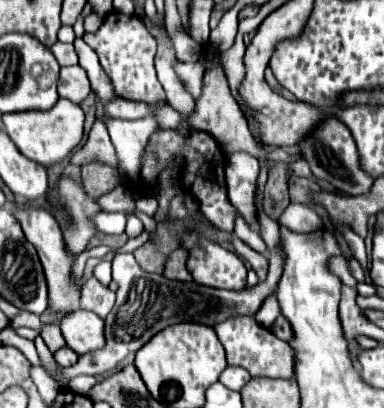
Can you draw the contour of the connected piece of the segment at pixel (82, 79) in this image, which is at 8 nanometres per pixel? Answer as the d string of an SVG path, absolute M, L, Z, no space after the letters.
M65 66L65 68L61 68L57 92L59 92L61 98L67 98L67 100L79 104L83 98L87 98L91 94L87 72L81 66Z

